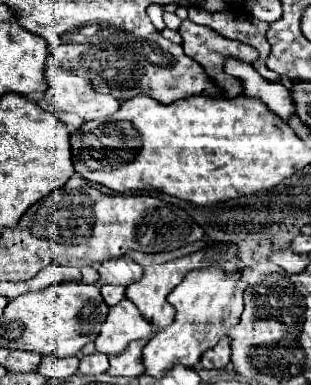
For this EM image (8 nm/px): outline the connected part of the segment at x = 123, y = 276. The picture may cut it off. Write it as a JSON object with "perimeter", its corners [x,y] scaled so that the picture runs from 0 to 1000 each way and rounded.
{"perimeter":[[[383,665],[338,675],[318,696],[318,712],[325,712],[318,743],[331,738],[415,743],[421,732],[441,732],[460,717],[460,696],[441,681],[428,681],[415,665]]]}

